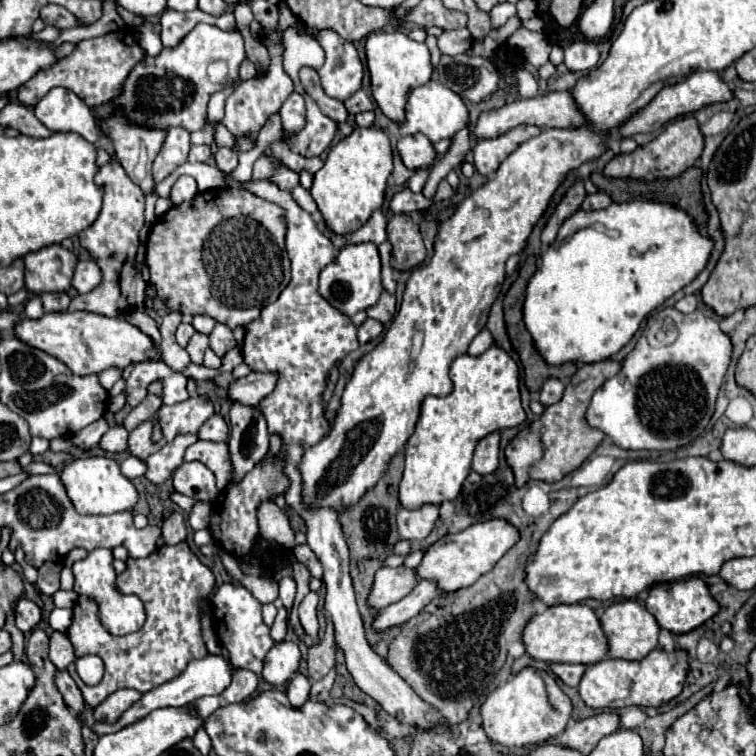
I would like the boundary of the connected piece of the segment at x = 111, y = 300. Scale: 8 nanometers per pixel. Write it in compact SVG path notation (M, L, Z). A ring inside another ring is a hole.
M114 156L108 164L98 168L94 182L104 190L104 206L96 222L80 232L78 238L80 244L94 256L96 264L102 268L102 282L92 292L72 298L68 310L86 310L102 316L122 316L124 310L142 308L146 300L152 300L156 296L152 284L142 278L142 272L136 266L138 232L144 226L144 192L128 178L126 170Z

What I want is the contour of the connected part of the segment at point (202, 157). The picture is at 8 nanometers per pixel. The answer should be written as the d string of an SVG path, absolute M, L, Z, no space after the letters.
M202 144L202 146L192 146L192 148L190 148L190 156L188 156L190 162L208 162L210 158L212 158L210 146Z

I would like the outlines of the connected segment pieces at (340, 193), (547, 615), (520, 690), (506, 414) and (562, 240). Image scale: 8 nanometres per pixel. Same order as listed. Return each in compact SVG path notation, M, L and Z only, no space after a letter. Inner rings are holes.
M354 128L350 136L340 140L330 152L324 166L314 174L312 198L318 204L326 224L336 234L358 230L374 210L384 202L388 176L392 174L392 146L382 128Z
M558 604L548 606L544 612L534 614L522 632L526 652L534 660L542 662L574 662L574 664L596 664L606 658L606 636L594 610L586 604Z
M522 668L520 672L512 674L506 684L500 684L486 696L484 704L480 706L482 728L492 742L502 744L504 748L536 746L536 744L564 732L566 722L570 718L572 704L566 698L566 704L562 706L562 710L558 706L560 706L558 702L556 702L556 706L550 702L550 694L548 694L548 688L546 688L546 682L544 682L540 670Z
M494 344L480 356L458 356L450 366L450 378L454 390L448 396L428 396L424 400L416 430L406 444L406 466L400 482L400 504L404 508L454 500L470 474L478 440L526 422L520 400L520 370L504 348Z
M632 200L632 202L622 202L622 204L610 204L604 210L576 210L572 216L568 216L564 220L564 224L558 230L558 238L546 248L546 252L540 256L540 264L538 270L534 272L534 276L528 282L526 288L526 302L524 302L524 322L528 332L534 338L534 346L538 348L538 352L542 354L542 358L548 364L564 364L564 362L598 362L598 360L606 360L610 356L614 356L624 344L628 344L628 340L640 330L640 324L644 322L644 318L654 312L664 300L668 300L670 296L674 296L678 290L682 290L684 286L688 286L708 264L710 252L714 248L714 240L706 234L700 234L696 220L682 210L680 206L674 204L666 204L666 202L650 202L650 200Z

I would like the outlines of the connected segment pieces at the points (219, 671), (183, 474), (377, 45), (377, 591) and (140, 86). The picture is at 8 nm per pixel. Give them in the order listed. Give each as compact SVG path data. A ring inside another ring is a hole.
M208 654L206 658L192 660L180 676L176 676L174 680L170 680L158 688L152 688L150 692L146 692L130 710L124 712L124 716L122 716L122 720L118 720L118 724L100 724L98 722L94 726L94 732L100 736L106 732L116 732L118 728L122 728L122 724L130 724L130 720L138 720L138 716L146 716L146 712L152 712L154 708L164 708L164 706L174 706L174 704L190 704L202 696L218 694L232 682L232 672L234 672L232 662L226 660L222 654Z
M184 462L174 472L174 488L184 496L210 502L214 502L220 492L216 488L214 472L202 462Z
M374 32L366 40L366 60L372 80L372 96L378 104L378 108L394 122L402 124L406 120L404 106L410 94L410 88L422 86L432 76L432 62L430 52L424 42L414 42L402 32Z
M384 566L376 572L368 604L376 610L382 610L388 604L394 604L394 602L402 600L406 594L410 594L418 582L420 582L420 578L416 574L416 568Z
M196 24L194 30L176 48L164 48L156 58L146 56L146 60L142 60L142 64L138 64L134 72L130 72L118 106L122 106L130 120L134 120L136 124L146 124L150 128L168 130L172 126L184 126L188 132L204 130L210 96L238 80L238 70L244 58L244 36L238 30L222 30L212 24ZM214 60L228 62L228 84L212 84L208 80L206 68Z

